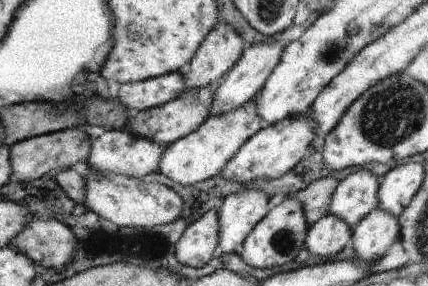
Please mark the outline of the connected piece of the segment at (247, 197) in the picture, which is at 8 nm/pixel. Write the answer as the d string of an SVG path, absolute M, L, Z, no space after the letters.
M240 187L237 194L229 194L218 208L218 253L237 252L266 214L271 197L260 189Z

